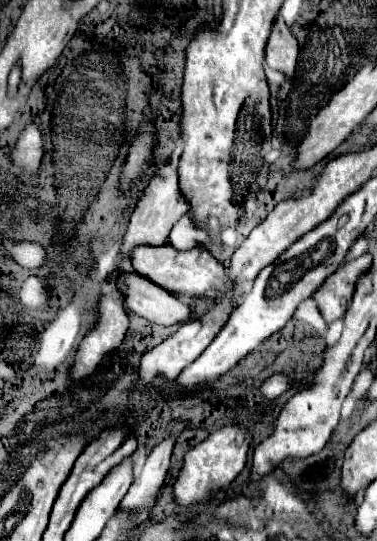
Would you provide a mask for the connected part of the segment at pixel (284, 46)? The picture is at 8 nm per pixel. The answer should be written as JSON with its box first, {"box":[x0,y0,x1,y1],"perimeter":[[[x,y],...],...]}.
{"box":[265,16,299,78],"perimeter":[[[279,16],[275,20],[275,26],[271,30],[271,36],[265,48],[265,62],[269,64],[269,68],[285,74],[287,78],[293,78],[297,60],[299,60],[299,44],[291,34],[289,26],[285,24],[285,20]]]}

